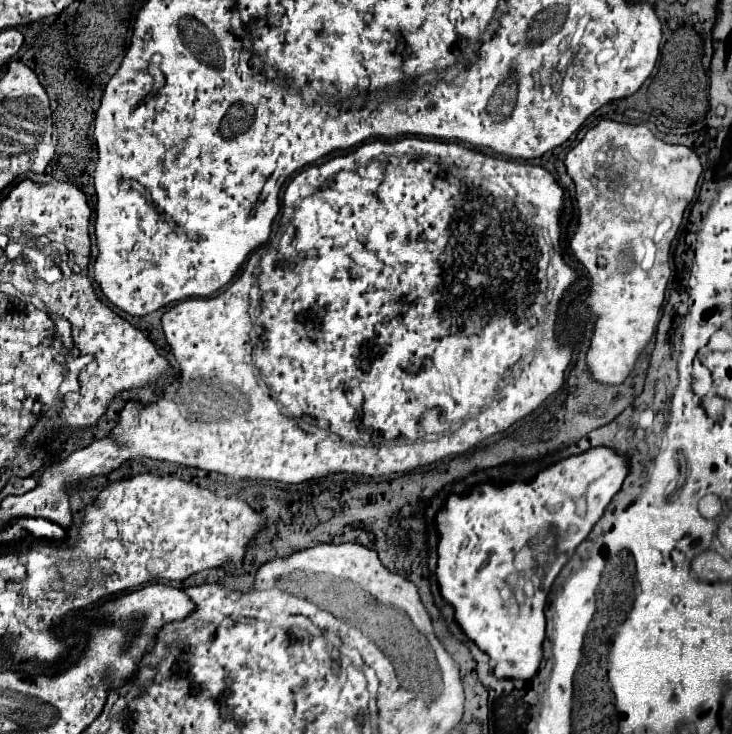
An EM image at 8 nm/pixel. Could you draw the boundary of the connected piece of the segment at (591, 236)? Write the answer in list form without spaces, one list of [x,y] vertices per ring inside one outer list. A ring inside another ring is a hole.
[[[601,119],[599,125],[589,129],[585,137],[567,153],[565,167],[577,187],[579,211],[589,211],[579,215],[579,227],[569,243],[577,261],[584,265],[585,269],[589,269],[589,279],[591,279],[591,293],[587,295],[585,303],[595,317],[595,327],[585,355],[587,373],[595,383],[621,385],[633,373],[639,355],[647,349],[647,345],[657,333],[667,281],[671,277],[671,265],[669,265],[671,241],[675,239],[682,225],[687,205],[695,195],[697,182],[703,171],[701,159],[693,147],[671,145],[657,139],[647,125],[632,125]],[[607,167],[621,169],[617,173],[613,169],[605,173],[605,175],[613,173],[611,177],[621,185],[621,193],[611,193],[609,185],[605,185],[605,197],[601,197],[599,195],[601,171],[605,171]]]

